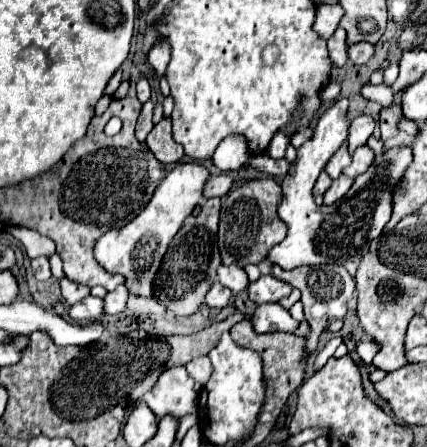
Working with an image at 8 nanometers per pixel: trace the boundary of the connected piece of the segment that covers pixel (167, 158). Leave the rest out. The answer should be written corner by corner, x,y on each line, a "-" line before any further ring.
171,117
161,119
147,135
145,143
153,151
153,155
163,163
175,163
183,157
183,147
179,147
179,143
175,143
171,135

